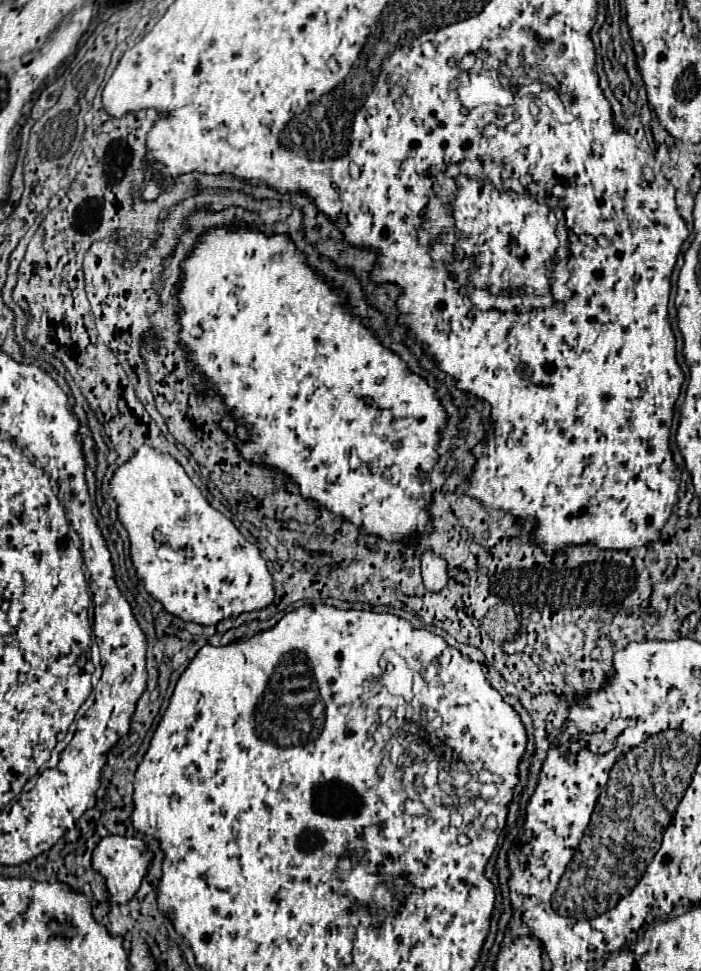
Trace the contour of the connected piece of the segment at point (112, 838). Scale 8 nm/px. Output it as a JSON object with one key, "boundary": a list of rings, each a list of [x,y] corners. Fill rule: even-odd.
{"boundary":[[[108,835],[96,845],[96,849],[92,853],[92,867],[96,867],[96,871],[100,871],[106,877],[108,891],[110,891],[110,901],[112,903],[126,903],[138,891],[142,879],[148,873],[148,867],[152,863],[152,859],[154,859],[154,853],[148,849],[148,845],[142,839],[122,837],[122,835]]]}

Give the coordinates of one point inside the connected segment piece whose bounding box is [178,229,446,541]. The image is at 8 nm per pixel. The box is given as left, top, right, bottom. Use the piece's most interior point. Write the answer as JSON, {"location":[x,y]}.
{"location":[311,383]}

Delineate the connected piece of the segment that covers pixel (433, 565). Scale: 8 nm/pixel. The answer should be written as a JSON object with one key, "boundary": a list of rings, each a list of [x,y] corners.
{"boundary":[[[422,553],[420,555],[422,561],[422,579],[424,579],[424,587],[432,593],[438,593],[446,587],[448,583],[448,571],[446,571],[446,563],[436,557],[434,553]]]}

